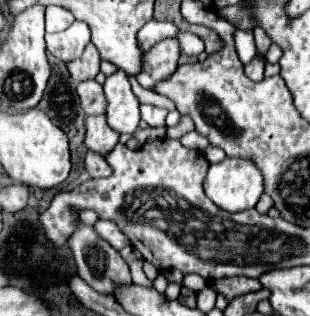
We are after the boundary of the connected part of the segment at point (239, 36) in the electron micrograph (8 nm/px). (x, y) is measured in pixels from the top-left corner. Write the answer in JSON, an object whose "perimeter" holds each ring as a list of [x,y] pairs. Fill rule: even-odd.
{"perimeter":[[[235,30],[235,48],[241,62],[246,65],[256,55],[257,49],[252,31]]]}

